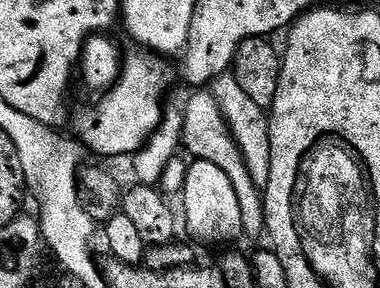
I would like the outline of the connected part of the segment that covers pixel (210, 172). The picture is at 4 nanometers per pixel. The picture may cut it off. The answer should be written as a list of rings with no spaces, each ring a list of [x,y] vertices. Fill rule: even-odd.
[[[195,159],[188,164],[181,200],[181,217],[182,220],[183,217],[187,220],[187,233],[192,237],[192,242],[200,241],[203,245],[227,245],[230,241],[244,236],[241,203],[237,199],[237,191],[233,191],[233,182],[229,175],[225,175],[225,171],[221,171],[221,167],[217,167],[217,163]]]

